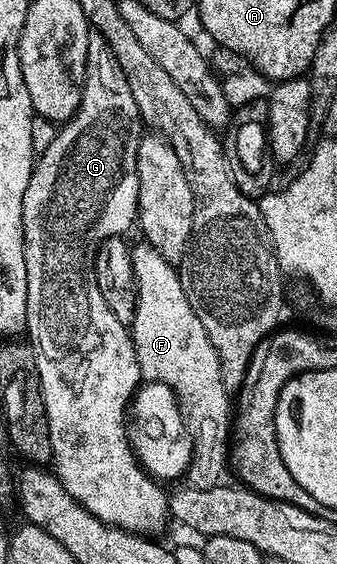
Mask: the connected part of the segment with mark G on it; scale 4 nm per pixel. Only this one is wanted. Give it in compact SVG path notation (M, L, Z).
M91 32L90 38L88 39L88 55L86 56L86 78L84 79L84 87L82 88L82 98L80 99L80 107L70 117L70 120L65 122L55 132L52 143L48 143L48 147L45 151L34 162L34 169L30 173L28 179L28 191L24 191L24 203L22 204L22 230L24 231L24 259L26 260L26 275L27 275L27 291L28 297L26 299L26 328L25 332L30 333L28 338L29 344L32 346L35 352L35 367L38 369L39 375L39 386L42 389L43 405L46 408L46 415L48 421L48 431L51 433L51 443L53 451L52 469L58 478L58 482L63 485L68 495L72 495L72 499L76 499L86 508L89 513L96 519L100 519L106 525L115 525L117 529L125 529L128 533L136 533L139 535L158 535L158 533L167 528L168 525L168 497L164 492L162 494L163 487L154 477L150 475L139 464L138 458L135 456L134 449L130 445L130 437L127 433L128 428L128 406L131 404L132 398L137 393L140 386L140 382L143 380L142 372L138 366L138 360L136 359L136 351L134 350L134 339L130 336L129 328L123 322L116 319L116 315L112 315L112 311L108 307L108 303L104 303L104 295L100 295L100 289L98 287L98 280L94 278L94 254L98 252L98 248L106 241L109 237L120 237L129 234L129 229L135 228L138 219L138 176L136 175L136 151L138 150L138 142L144 133L144 122L138 115L138 108L136 107L136 99L132 99L132 91L128 88L128 79L124 79L124 71L118 69L116 59L112 55L112 51L106 45L106 40L96 32Z

